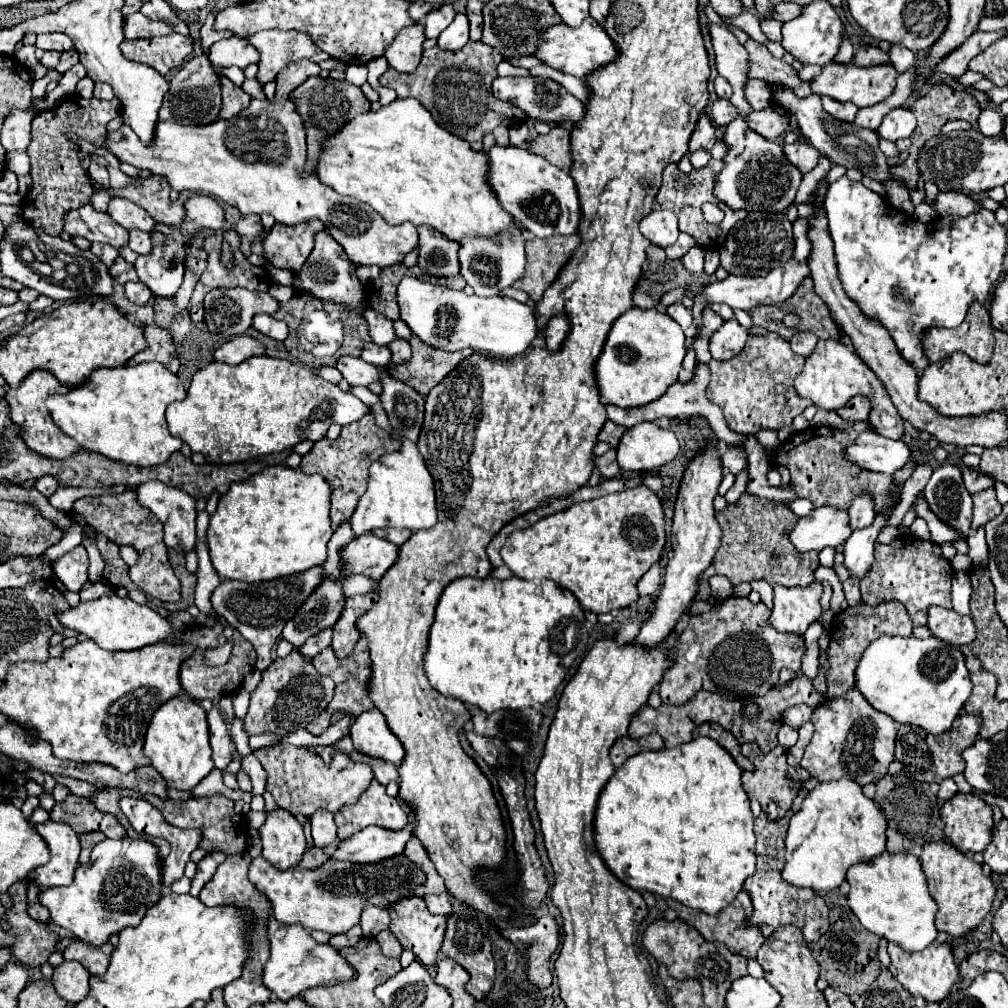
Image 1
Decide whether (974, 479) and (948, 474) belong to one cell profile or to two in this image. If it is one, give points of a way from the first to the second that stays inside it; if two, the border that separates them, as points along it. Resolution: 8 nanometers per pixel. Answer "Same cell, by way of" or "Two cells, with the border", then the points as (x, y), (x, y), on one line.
Two cells, with the border (960, 464), (964, 484), (966, 485), (966, 488), (968, 489), (968, 492), (970, 492), (971, 495)

